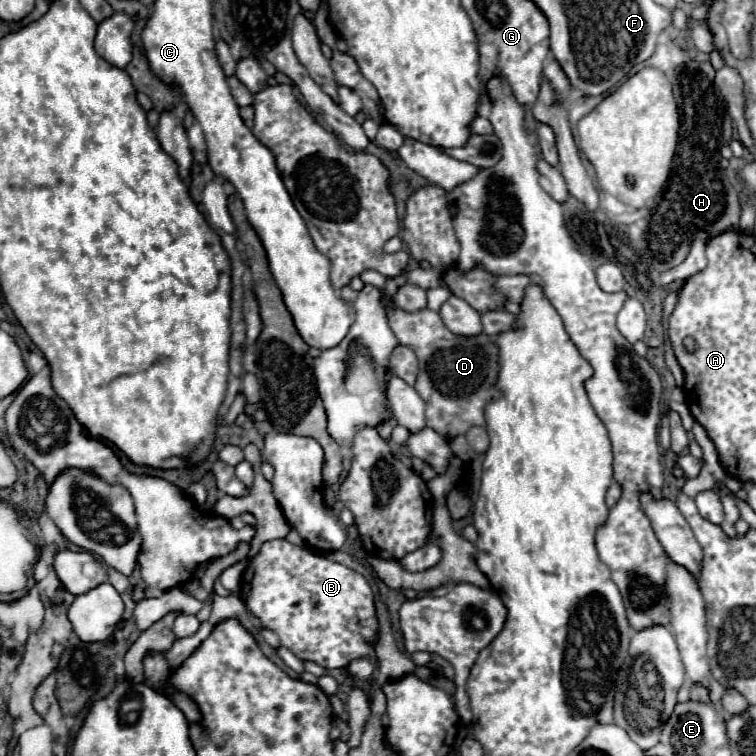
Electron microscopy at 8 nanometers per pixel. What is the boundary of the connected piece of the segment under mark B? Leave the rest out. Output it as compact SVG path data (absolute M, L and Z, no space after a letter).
M287 539L265 541L251 559L241 579L241 599L259 617L263 627L275 631L281 645L299 659L309 659L325 669L347 667L355 659L377 661L375 643L379 621L375 597L363 575L329 561Z

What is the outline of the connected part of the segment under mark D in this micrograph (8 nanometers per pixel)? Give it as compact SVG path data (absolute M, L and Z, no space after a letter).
M387 309L389 327L395 333L399 345L411 347L419 359L417 393L425 401L427 427L435 429L447 439L467 433L475 425L485 425L483 409L491 401L495 391L495 379L499 371L495 337L485 333L477 337L457 337L443 325L439 313L423 309L421 313L405 313L401 309Z

